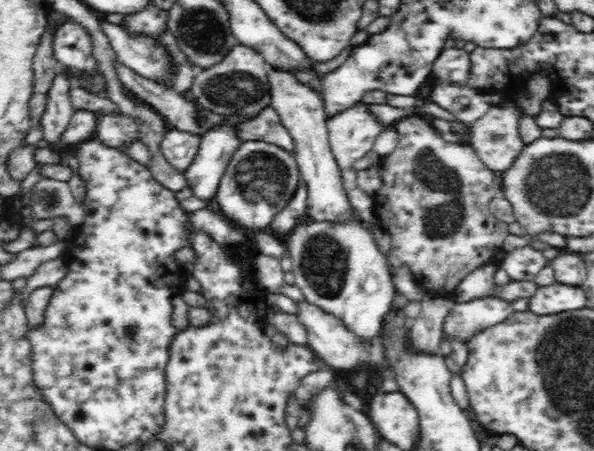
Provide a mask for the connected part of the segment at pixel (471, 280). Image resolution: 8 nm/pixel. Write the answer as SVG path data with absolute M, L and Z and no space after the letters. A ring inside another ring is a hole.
M488 262L484 267L468 274L448 296L455 303L470 302L474 299L489 296L492 288L497 286L494 276L499 268L500 264Z

